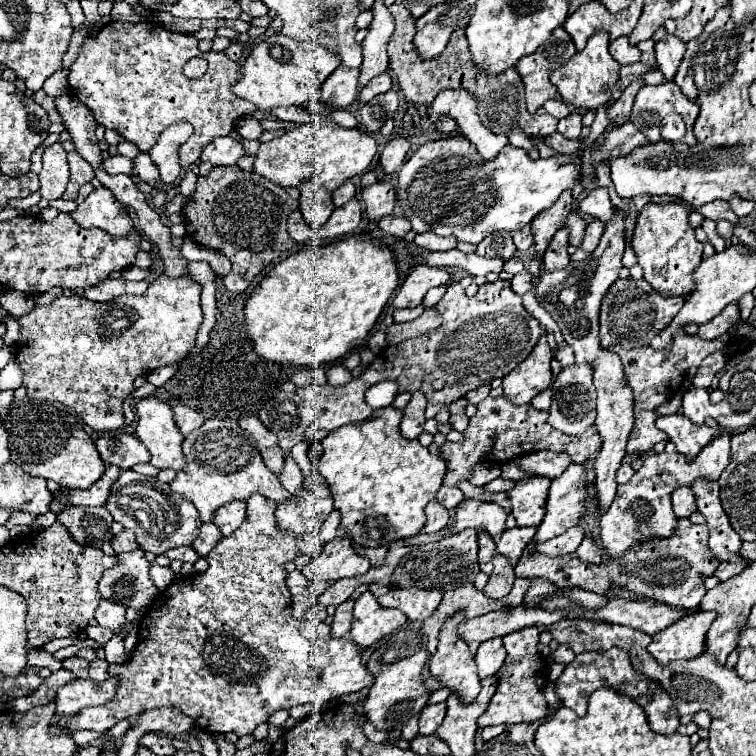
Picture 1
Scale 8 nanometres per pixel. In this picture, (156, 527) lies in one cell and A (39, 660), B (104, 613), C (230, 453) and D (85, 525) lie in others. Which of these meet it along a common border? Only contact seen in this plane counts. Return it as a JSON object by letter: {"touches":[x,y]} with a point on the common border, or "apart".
{"A":"apart","B":"apart","C":{"touches":[187,500]},"D":{"touches":[109,513]}}

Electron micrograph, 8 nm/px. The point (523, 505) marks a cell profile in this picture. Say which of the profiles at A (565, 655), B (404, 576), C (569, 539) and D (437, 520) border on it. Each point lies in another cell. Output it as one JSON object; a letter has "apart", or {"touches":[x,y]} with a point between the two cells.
{"A":"apart","B":"apart","C":"apart","D":"apart"}

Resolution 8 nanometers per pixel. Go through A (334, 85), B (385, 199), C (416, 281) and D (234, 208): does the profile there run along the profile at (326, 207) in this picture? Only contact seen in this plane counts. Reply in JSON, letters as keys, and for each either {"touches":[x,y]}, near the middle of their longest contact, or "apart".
{"A":"apart","B":"apart","C":"apart","D":{"touches":[299,197]}}

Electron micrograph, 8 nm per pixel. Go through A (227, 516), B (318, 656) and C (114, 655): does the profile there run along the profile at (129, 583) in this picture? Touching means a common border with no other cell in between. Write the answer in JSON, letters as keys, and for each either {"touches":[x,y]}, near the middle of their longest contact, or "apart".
{"A":"apart","B":{"touches":[153,599]},"C":"apart"}

